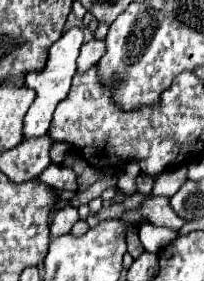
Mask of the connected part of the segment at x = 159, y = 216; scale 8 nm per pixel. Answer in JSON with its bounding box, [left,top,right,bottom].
[124,198,186,230]

